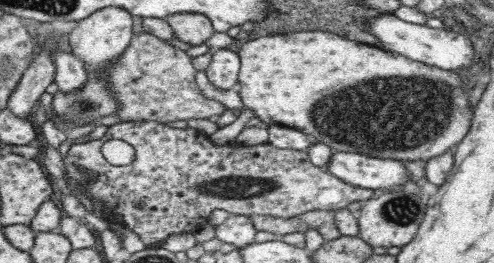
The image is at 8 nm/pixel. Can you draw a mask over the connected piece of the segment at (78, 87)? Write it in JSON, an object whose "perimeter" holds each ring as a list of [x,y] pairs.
{"perimeter":[[[56,51],[55,83],[60,93],[75,94],[82,91],[88,83],[88,71],[85,63],[74,54]]]}

